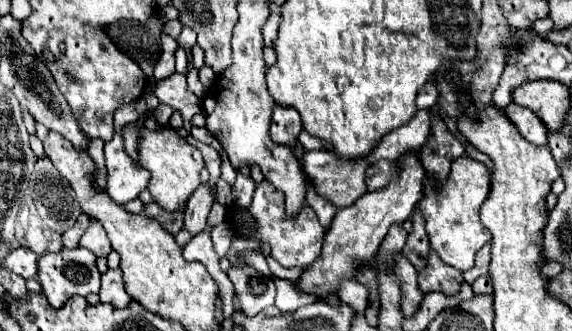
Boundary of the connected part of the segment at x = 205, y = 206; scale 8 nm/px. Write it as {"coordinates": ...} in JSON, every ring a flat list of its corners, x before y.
{"coordinates":[[206,184,200,186,190,196,186,204,186,214,184,214,184,230,190,232,190,236,196,236,206,228,206,218,208,218,212,202,214,202,214,194,210,192]]}

